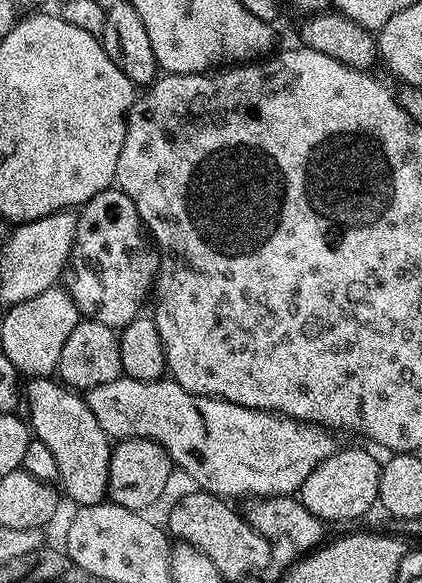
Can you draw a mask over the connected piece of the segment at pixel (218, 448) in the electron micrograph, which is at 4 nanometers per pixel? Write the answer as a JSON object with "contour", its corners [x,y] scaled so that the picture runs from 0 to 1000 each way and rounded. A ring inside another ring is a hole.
{"contour":[[[287,647],[223,660],[204,674],[204,683],[213,708],[223,708],[232,729],[242,729],[268,755],[353,753],[384,763],[410,796],[424,806],[429,801],[464,827],[457,830],[472,840],[495,842],[500,849],[519,849],[543,859],[649,849],[699,851],[739,806],[801,772],[799,748],[775,732],[758,732],[751,726],[709,726],[704,719],[656,712],[652,705],[592,702],[533,684],[453,678],[398,647],[365,654]]]}

